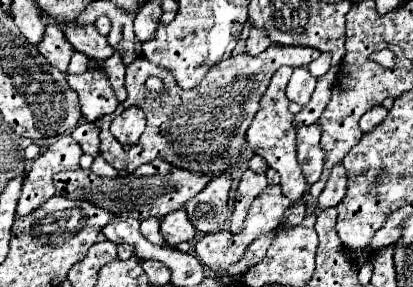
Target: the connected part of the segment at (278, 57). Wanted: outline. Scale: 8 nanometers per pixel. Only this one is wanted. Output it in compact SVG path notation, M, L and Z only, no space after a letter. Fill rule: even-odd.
M272 43L264 53L256 55L256 57L252 57L248 53L238 53L238 55L232 55L232 57L216 63L206 73L204 81L196 89L190 89L190 91L182 91L176 85L176 79L172 77L172 73L168 73L168 69L152 65L146 57L138 57L132 65L126 67L126 77L124 77L124 87L128 91L126 101L122 101L114 113L104 115L100 119L102 121L100 153L118 171L138 169L140 165L150 163L152 159L158 159L160 155L164 155L160 159L164 159L176 167L208 173L208 161L212 159L212 147L216 149L216 145L222 145L222 147L218 147L220 149L218 153L220 153L220 157L226 157L226 167L228 167L230 161L234 161L234 157L240 157L240 145L244 143L246 129L250 127L250 121L258 111L260 97L268 89L268 83L270 83L272 75L276 73L276 69L282 65L290 65L290 63L292 63L292 67L308 67L308 63L318 57L320 57L318 49L282 47L282 45ZM150 75L156 75L164 81L166 97L162 97L162 103L156 97L148 97L148 91L144 89L144 81ZM130 105L136 105L146 113L148 125L136 145L124 147L110 133L108 127L110 127L110 121Z

